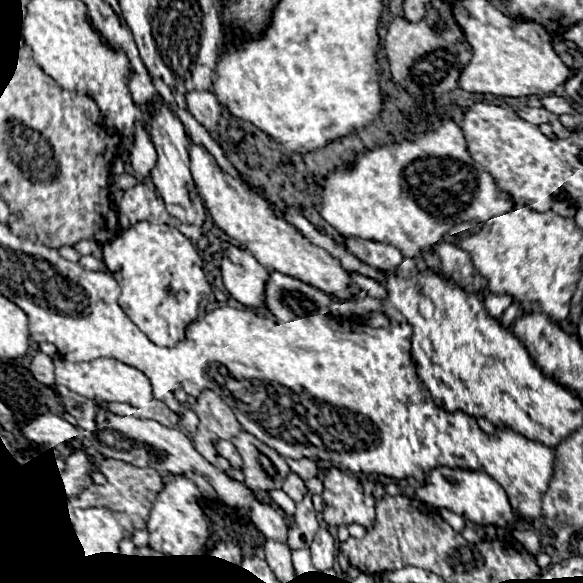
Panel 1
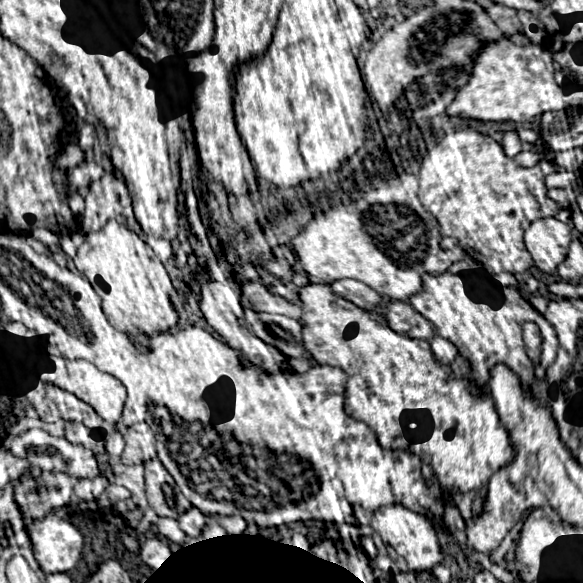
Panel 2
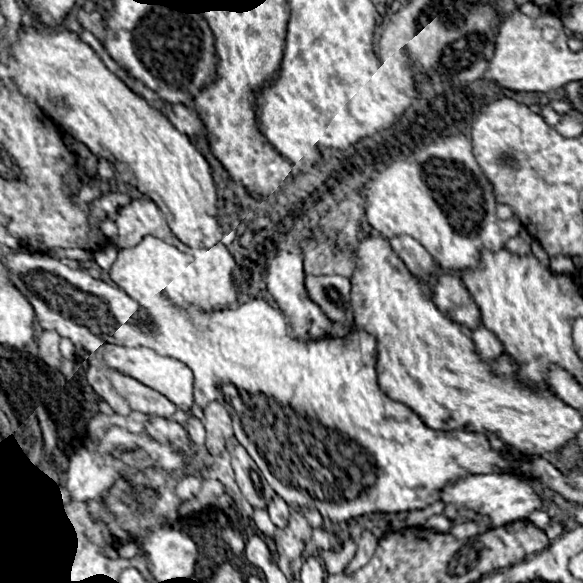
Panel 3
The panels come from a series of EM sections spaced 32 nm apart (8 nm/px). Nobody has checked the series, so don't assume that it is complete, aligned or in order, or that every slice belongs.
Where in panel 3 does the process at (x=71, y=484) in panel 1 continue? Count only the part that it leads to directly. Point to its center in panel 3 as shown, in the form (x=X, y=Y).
(x=91, y=473)

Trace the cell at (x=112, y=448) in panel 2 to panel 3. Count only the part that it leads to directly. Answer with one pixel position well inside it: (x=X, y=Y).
(x=197, y=431)

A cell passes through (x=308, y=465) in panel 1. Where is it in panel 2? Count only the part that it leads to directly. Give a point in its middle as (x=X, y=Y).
(x=235, y=525)

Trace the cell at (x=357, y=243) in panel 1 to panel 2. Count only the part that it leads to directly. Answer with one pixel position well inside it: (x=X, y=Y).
(x=358, y=291)

